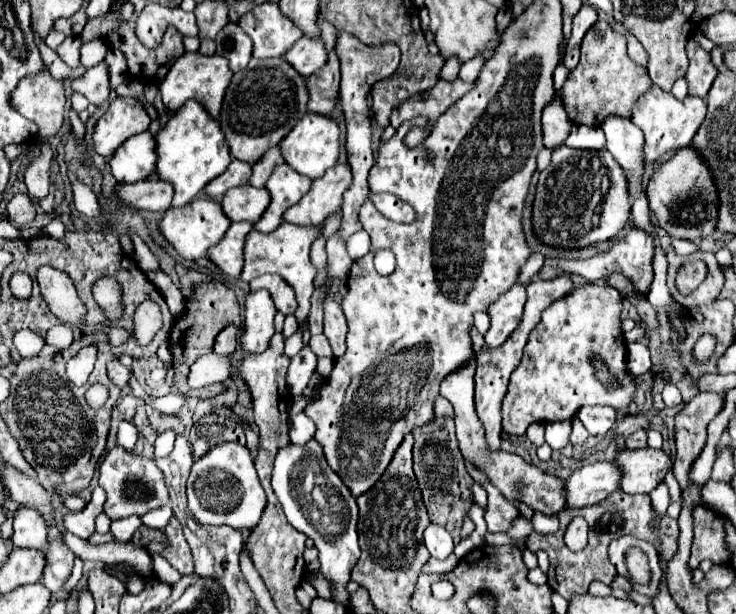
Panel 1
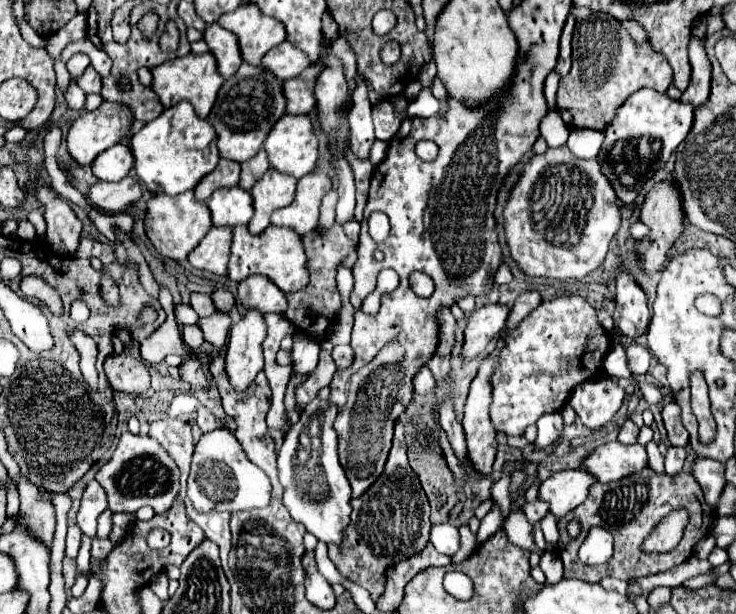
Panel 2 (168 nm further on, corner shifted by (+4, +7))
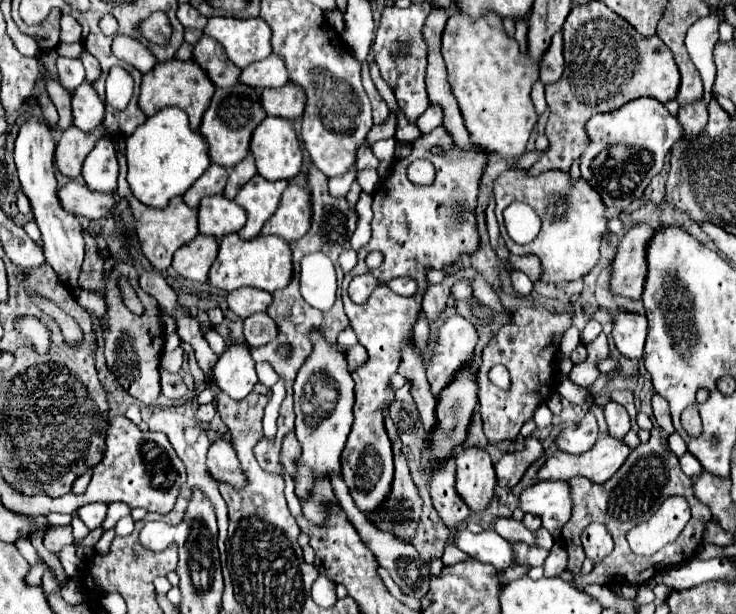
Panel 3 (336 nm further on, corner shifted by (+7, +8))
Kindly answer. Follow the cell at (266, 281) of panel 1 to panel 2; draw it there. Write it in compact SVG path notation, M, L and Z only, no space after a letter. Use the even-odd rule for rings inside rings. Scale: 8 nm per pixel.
M248 277L238 283L238 303L246 309L258 309L260 313L284 313L284 293L276 289L266 277Z

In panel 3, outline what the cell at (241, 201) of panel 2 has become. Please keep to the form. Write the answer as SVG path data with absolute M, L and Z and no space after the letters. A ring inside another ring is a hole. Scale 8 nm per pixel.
M223 194L205 196L199 204L199 232L215 238L223 238L231 232L243 228L247 216L235 200L225 198Z

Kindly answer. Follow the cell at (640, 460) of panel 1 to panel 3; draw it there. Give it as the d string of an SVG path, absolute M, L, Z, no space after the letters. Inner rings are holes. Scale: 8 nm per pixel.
M605 436L583 454L555 452L539 470L541 480L571 480L585 476L591 482L609 480L631 454L631 448L613 436Z

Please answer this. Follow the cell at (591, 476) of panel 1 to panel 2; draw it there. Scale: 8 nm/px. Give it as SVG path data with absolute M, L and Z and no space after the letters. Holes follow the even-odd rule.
M564 469L542 481L538 487L538 497L542 501L548 501L550 513L560 519L588 497L592 483L596 483L596 479L588 471Z

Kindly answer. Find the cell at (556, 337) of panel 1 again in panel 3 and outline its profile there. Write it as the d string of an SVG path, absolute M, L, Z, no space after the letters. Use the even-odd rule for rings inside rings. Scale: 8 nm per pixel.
M517 308L511 312L507 324L491 338L487 348L481 356L481 366L477 372L477 386L479 386L479 404L481 404L481 418L483 430L489 442L499 440L513 440L521 426L529 422L535 414L535 408L551 396L551 392L559 384L559 374L555 368L555 350L561 342L565 330L573 324L573 314L569 312L549 312L545 308ZM493 364L503 364L509 370L511 386L509 390L495 388L487 372Z

